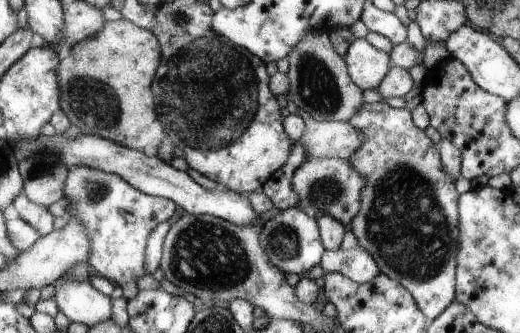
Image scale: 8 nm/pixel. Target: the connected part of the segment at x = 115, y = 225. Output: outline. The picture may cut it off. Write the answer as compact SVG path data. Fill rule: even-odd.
M80 164L69 169L62 196L66 200L66 219L78 218L84 223L91 247L87 263L93 273L121 286L123 297L128 301L139 292L136 280L146 274L144 254L148 236L158 224L167 221L179 209L172 199L144 194L118 174L100 172Z

